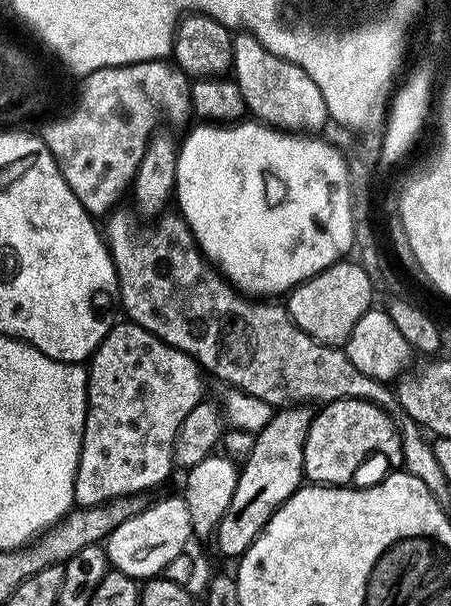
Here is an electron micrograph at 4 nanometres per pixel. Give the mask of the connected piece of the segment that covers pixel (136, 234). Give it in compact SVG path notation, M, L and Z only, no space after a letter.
M123 208L117 209L115 213L107 219L108 232L106 228L107 248L112 256L112 262L116 266L116 276L118 280L118 293L120 292L120 302L124 305L127 321L133 322L135 326L146 328L146 332L150 332L154 336L158 336L158 340L162 340L168 346L173 346L175 350L186 352L201 366L209 375L212 374L220 382L225 382L228 388L233 391L239 391L241 394L249 394L258 400L262 400L266 404L270 404L273 408L296 408L301 404L312 404L308 402L320 402L319 404L327 404L330 402L341 402L343 398L346 400L362 400L363 402L375 402L381 406L383 410L396 412L400 410L400 400L396 396L396 391L391 385L374 380L370 376L366 376L362 372L358 372L358 368L354 368L354 364L350 364L347 353L343 349L335 346L325 346L322 342L316 342L310 335L302 333L288 314L287 309L283 305L273 304L268 300L253 300L240 293L223 274L217 272L210 265L204 253L200 250L200 245L196 243L196 238L192 234L192 229L188 227L187 222L179 213L165 213L153 230L143 230Z

